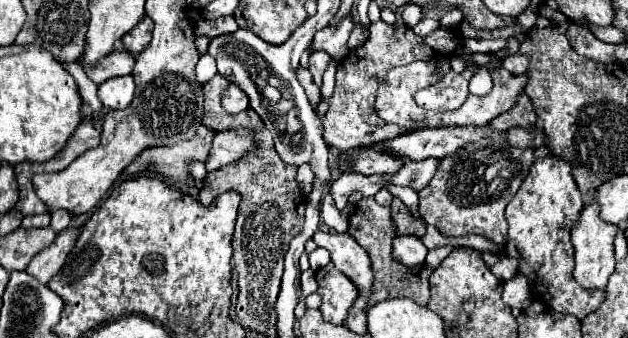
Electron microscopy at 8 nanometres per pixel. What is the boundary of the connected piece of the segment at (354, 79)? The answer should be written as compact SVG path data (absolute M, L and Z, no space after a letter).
M383 20L369 26L369 38L363 46L349 50L349 54L343 58L343 64L337 66L335 76L335 90L329 98L329 108L325 118L321 118L323 126L323 140L337 148L337 150L349 150L349 148L363 148L369 144L377 144L383 140L391 140L401 130L397 126L387 126L377 114L375 114L375 92L377 86L385 80L387 72L401 64L411 64L415 60L429 60L429 46L423 44L423 38L413 34L409 26L391 26Z

